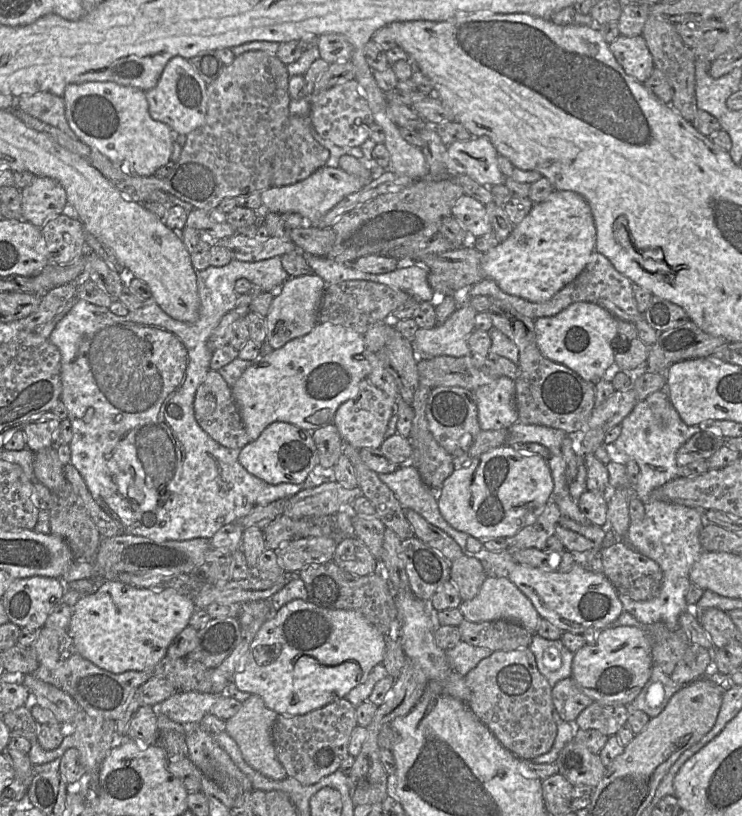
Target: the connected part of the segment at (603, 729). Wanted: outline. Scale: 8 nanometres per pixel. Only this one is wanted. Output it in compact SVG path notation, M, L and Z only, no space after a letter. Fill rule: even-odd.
M593 701L579 714L573 724L576 729L594 729L610 737L616 735L627 722L627 718L626 705L602 704Z

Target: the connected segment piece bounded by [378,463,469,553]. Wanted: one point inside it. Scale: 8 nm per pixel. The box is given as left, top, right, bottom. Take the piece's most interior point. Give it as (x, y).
(406, 484)

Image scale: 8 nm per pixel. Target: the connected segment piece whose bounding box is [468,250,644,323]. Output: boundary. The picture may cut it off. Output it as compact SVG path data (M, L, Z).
M595 250L591 254L588 264L578 277L558 291L548 301L531 302L518 296L505 293L494 280L486 277L468 288L468 296L469 298L487 296L489 298L502 300L509 303L517 312L533 320L540 317L554 316L572 303L581 301L592 302L604 307L620 321L636 323L639 320L644 320L643 313L641 313L637 307L631 280L616 270L605 256Z

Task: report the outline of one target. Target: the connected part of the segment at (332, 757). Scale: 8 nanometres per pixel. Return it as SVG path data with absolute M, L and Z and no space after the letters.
M340 698L306 714L277 714L271 736L277 758L288 776L308 786L339 769L349 755L350 737L357 725L355 707L346 698Z

